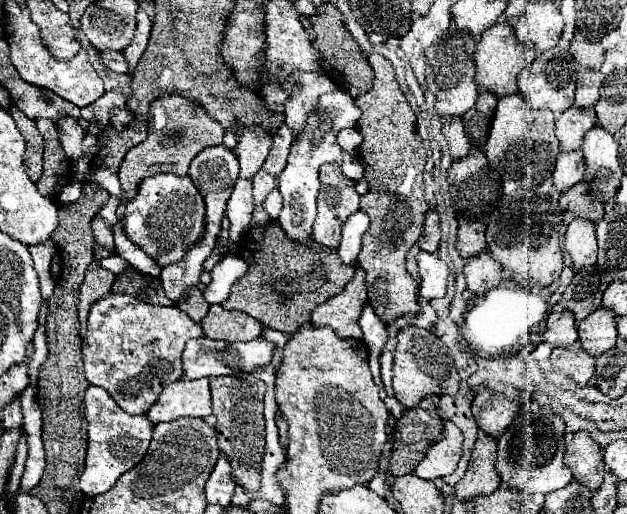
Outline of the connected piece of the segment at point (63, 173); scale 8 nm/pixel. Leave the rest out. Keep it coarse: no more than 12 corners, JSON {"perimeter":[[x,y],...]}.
{"perimeter":[[40,118],[44,172],[36,186],[58,200],[70,180],[70,160],[58,142],[54,122]]}

